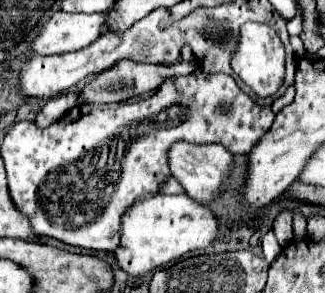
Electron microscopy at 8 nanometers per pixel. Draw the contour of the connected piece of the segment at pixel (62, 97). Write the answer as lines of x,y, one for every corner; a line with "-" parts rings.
57,94
55,98
51,98
35,116
35,124
39,128
47,128
53,122
57,122
67,110
71,110
71,106
75,106
75,98
77,94

